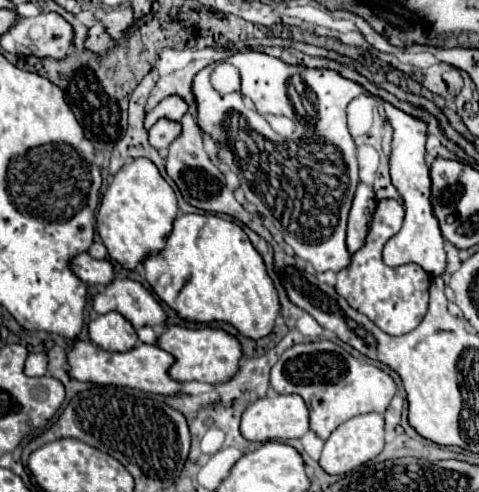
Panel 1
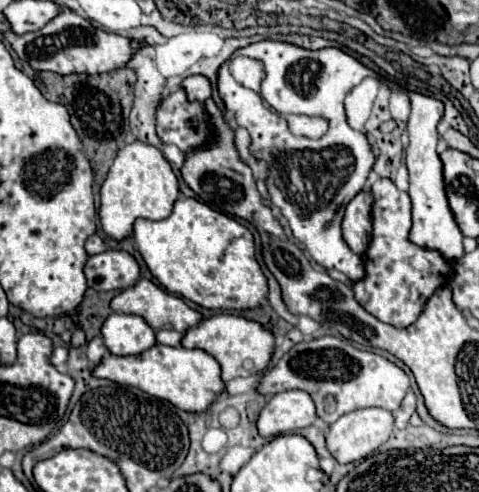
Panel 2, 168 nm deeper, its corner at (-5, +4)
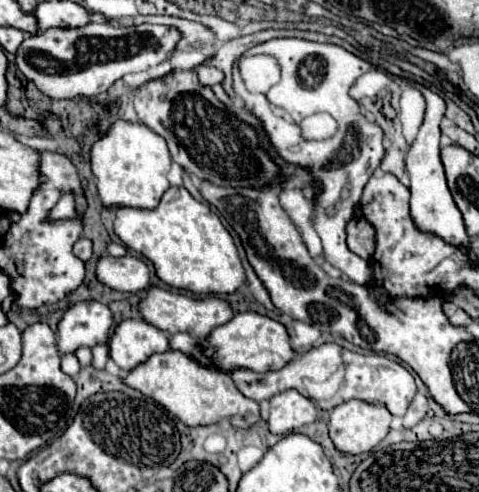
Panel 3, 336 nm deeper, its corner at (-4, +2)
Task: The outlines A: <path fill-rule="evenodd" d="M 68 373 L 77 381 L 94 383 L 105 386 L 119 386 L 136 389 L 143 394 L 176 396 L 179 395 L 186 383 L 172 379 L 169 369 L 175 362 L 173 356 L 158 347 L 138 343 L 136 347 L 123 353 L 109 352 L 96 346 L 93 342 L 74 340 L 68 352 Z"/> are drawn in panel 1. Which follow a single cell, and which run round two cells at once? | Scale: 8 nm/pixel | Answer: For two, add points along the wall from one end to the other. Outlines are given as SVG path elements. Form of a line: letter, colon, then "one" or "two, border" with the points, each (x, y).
A: one

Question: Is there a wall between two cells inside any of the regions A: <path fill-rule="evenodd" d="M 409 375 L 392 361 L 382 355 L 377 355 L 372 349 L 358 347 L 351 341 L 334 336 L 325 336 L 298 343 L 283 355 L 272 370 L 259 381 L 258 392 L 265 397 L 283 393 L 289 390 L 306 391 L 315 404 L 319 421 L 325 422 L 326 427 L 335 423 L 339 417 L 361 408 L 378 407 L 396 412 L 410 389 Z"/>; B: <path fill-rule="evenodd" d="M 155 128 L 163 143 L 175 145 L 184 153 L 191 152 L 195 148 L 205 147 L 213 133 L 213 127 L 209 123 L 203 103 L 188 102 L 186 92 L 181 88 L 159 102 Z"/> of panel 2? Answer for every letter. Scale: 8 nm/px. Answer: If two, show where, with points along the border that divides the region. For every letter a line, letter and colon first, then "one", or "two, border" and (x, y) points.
A: one
B: one

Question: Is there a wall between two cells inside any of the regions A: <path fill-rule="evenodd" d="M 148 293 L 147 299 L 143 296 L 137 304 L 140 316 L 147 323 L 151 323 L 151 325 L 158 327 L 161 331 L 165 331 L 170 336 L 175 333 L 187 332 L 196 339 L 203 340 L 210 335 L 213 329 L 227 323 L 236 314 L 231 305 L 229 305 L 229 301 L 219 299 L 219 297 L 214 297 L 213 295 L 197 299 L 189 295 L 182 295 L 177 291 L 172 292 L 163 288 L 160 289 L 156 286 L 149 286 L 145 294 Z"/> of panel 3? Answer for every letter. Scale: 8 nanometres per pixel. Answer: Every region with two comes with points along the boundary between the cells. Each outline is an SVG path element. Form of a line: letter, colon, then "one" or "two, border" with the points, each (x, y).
A: one

